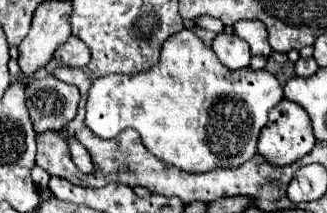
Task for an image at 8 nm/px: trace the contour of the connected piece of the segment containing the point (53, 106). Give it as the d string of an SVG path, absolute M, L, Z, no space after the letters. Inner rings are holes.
M52 75L26 85L26 107L38 133L62 129L76 117L78 101L78 87L62 83Z

